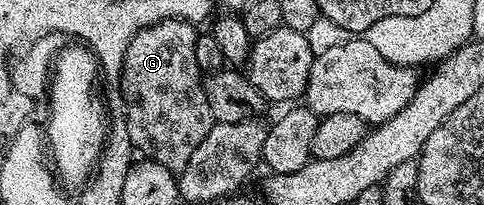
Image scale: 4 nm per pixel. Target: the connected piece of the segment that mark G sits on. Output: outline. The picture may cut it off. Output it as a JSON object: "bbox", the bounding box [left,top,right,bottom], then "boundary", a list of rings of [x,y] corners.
{"bbox":[119,19,213,173],"boundary":[[[166,19],[160,23],[149,25],[145,29],[141,29],[129,41],[129,45],[125,49],[125,57],[123,58],[123,68],[119,70],[119,91],[123,94],[123,106],[127,112],[127,128],[129,129],[129,141],[132,148],[140,156],[157,161],[161,165],[165,165],[165,169],[180,173],[186,167],[189,157],[192,156],[193,151],[197,149],[201,141],[205,140],[205,135],[209,133],[213,120],[209,113],[209,101],[205,101],[205,89],[201,82],[201,72],[197,65],[197,37],[200,32],[197,30],[196,24],[186,23],[183,19]]]}

